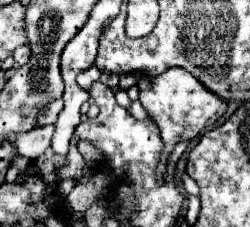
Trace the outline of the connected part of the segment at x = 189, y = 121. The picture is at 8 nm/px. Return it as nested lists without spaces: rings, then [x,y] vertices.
[[[180,67],[166,69],[160,77],[142,77],[138,81],[140,89],[140,103],[148,111],[150,117],[162,117],[162,139],[164,139],[164,157],[172,151],[178,141],[194,139],[198,133],[208,129],[224,115],[228,103],[222,97],[216,97],[200,79]]]

